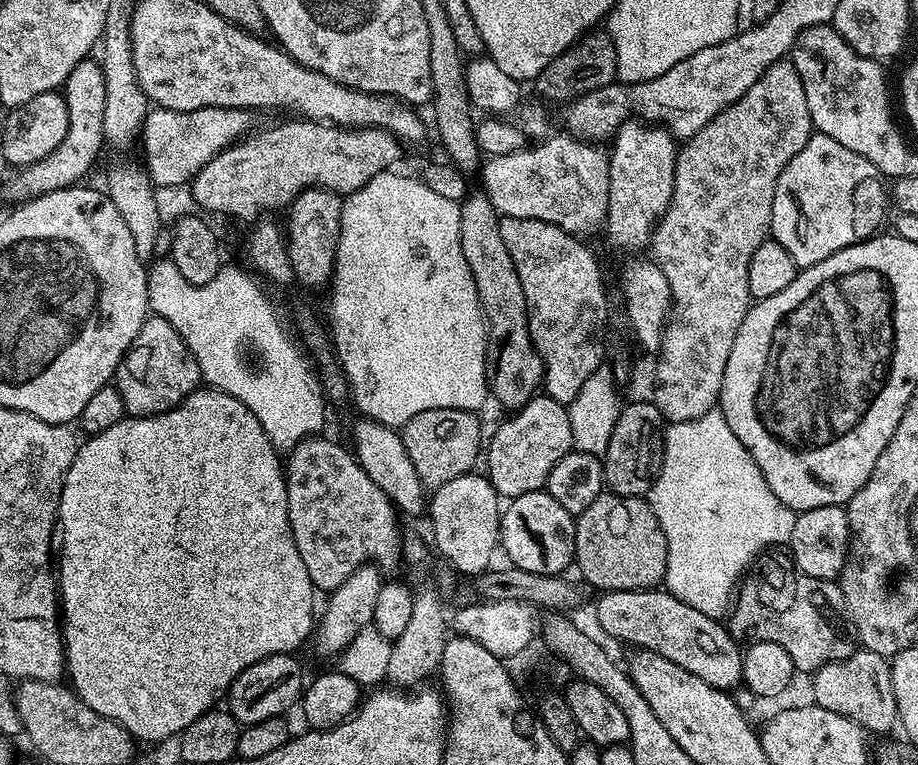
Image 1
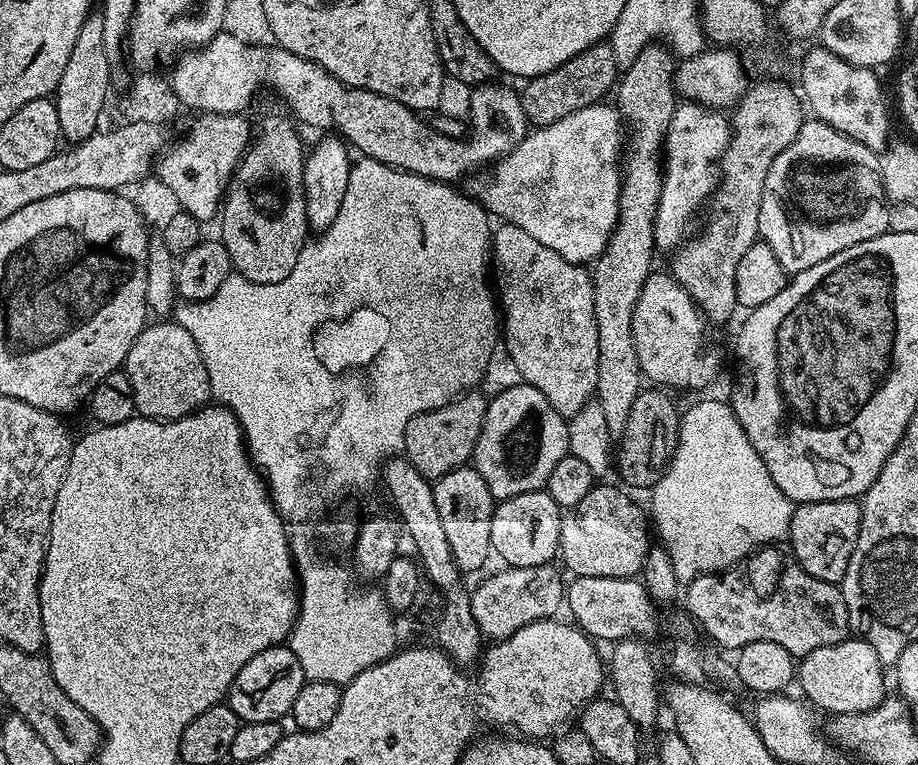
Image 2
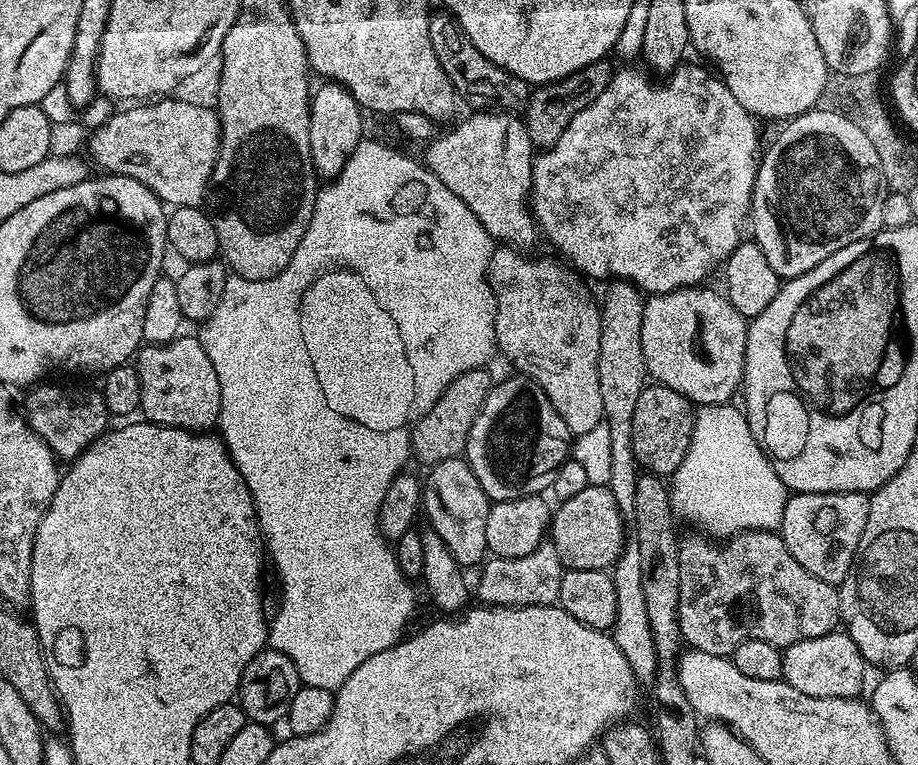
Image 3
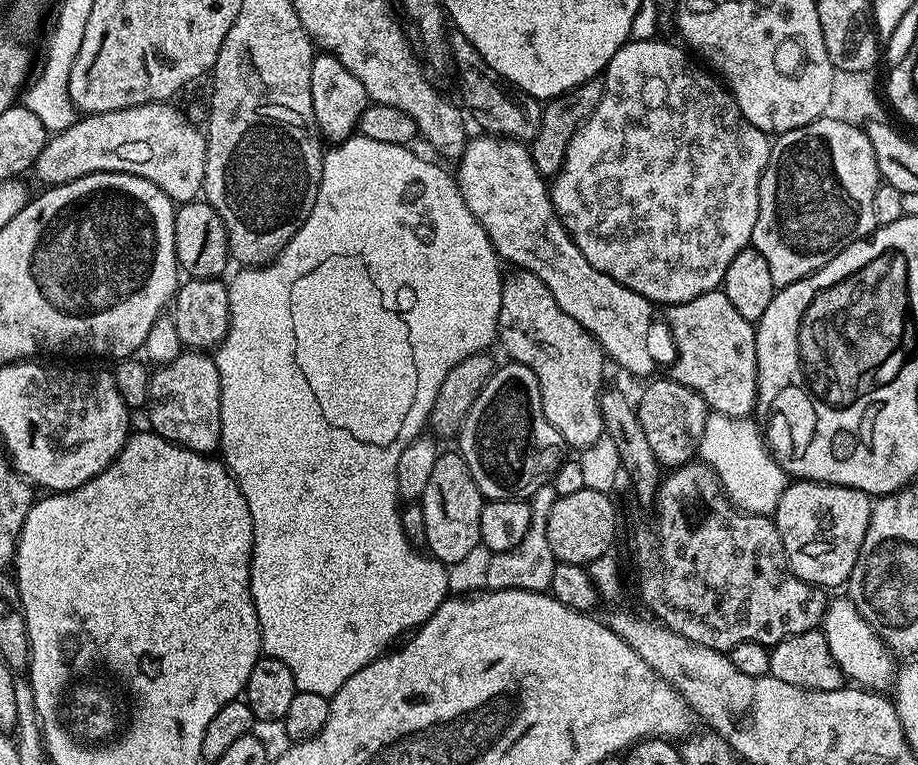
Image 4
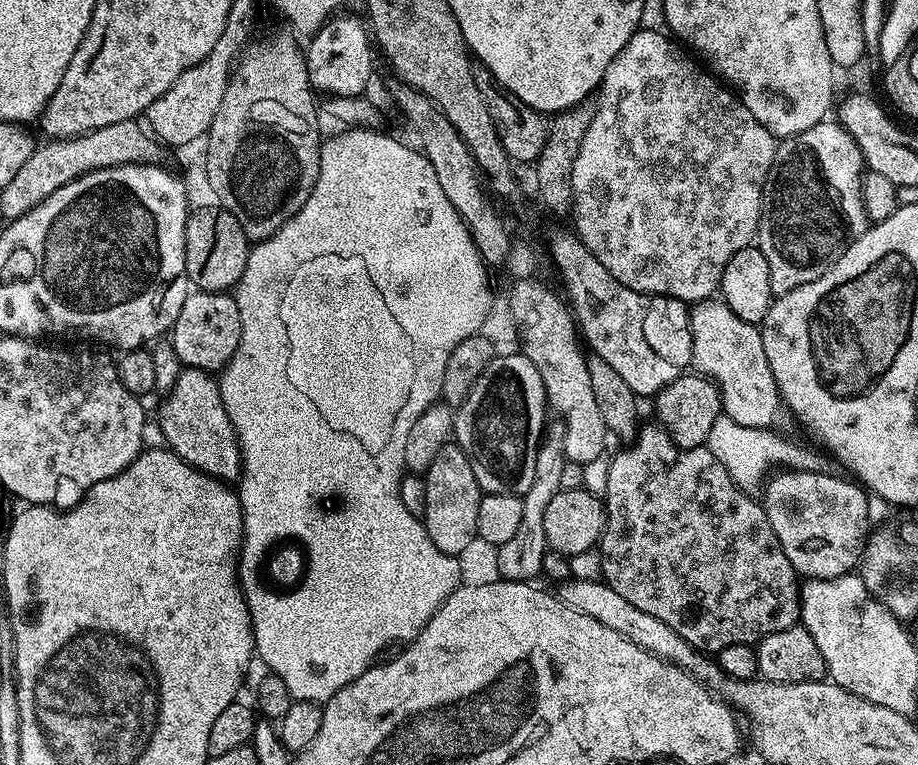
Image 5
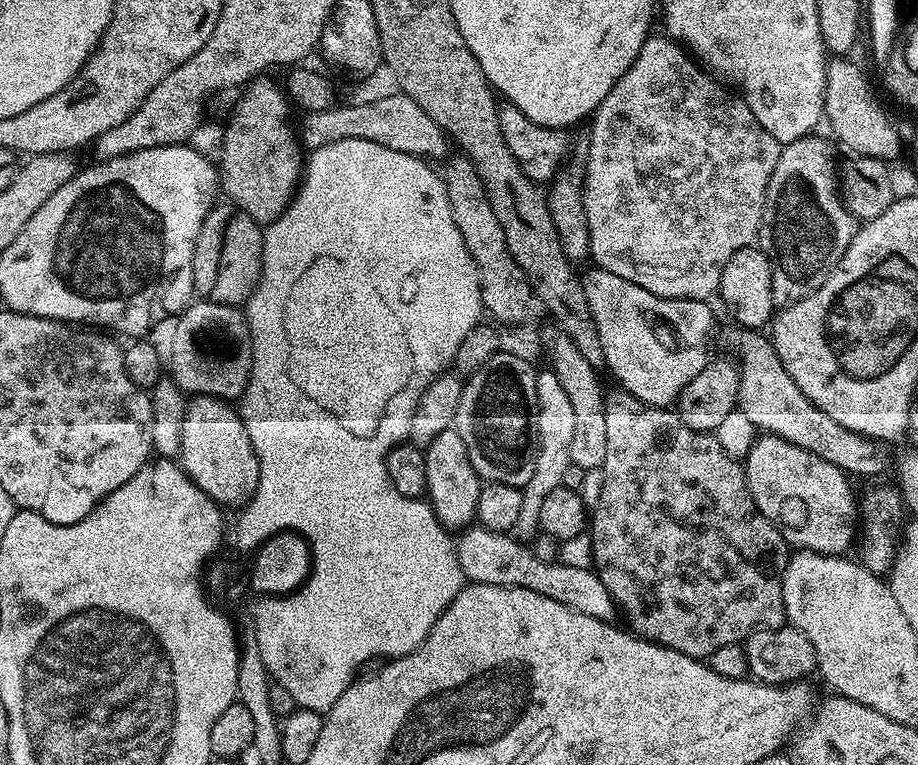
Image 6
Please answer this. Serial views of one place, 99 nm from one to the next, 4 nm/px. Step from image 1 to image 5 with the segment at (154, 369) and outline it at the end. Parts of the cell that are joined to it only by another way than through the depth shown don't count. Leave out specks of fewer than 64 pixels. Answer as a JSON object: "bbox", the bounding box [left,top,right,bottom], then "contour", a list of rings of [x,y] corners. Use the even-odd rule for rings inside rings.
{"bbox":[160,368,244,482],"contour":[[[184,368],[178,374],[178,382],[174,382],[171,391],[163,400],[165,401],[160,406],[160,432],[164,435],[163,443],[168,451],[178,454],[178,458],[182,458],[202,474],[215,476],[216,479],[225,482],[239,481],[244,459],[240,456],[240,443],[230,422],[230,414],[226,414],[226,406],[222,406],[222,394],[217,377],[197,368]]]}

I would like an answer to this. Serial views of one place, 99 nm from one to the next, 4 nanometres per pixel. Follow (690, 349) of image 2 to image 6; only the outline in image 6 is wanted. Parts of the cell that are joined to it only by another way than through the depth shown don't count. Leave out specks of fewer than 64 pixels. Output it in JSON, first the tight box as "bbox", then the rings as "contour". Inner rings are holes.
{"bbox":[736,330,891,477],"contour":[[[744,330],[736,340],[740,369],[738,410],[746,414],[752,425],[763,433],[782,437],[812,454],[834,462],[851,477],[874,476],[891,465],[887,448],[881,441],[872,440],[835,422],[825,411],[820,411],[798,390],[798,382],[786,374],[786,366],[778,358],[771,339],[756,330]]]}

